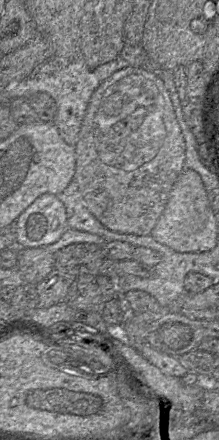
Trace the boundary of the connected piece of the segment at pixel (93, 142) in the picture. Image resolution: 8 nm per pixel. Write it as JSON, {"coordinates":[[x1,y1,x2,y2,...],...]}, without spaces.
{"coordinates":[[127,66,116,71,106,79,91,96,79,132,79,140,75,145,76,168,73,180,78,184,86,207,103,226,111,231,122,234,150,235,165,209,176,179,185,169,185,151,186,146,183,133,177,121,169,92,165,88,163,81,156,74,145,68]]}

